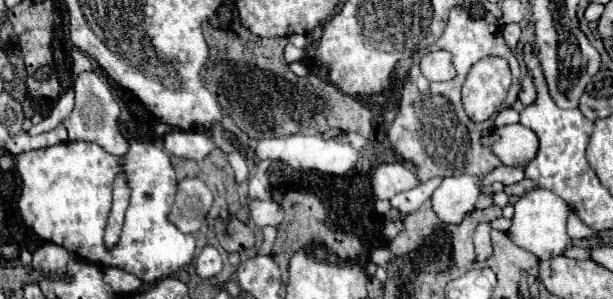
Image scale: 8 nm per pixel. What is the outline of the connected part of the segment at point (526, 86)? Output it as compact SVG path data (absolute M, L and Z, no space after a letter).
M525 75L521 79L521 91L519 91L519 99L523 105L529 105L533 103L535 99L535 91L533 91L533 79L529 79L529 75Z

